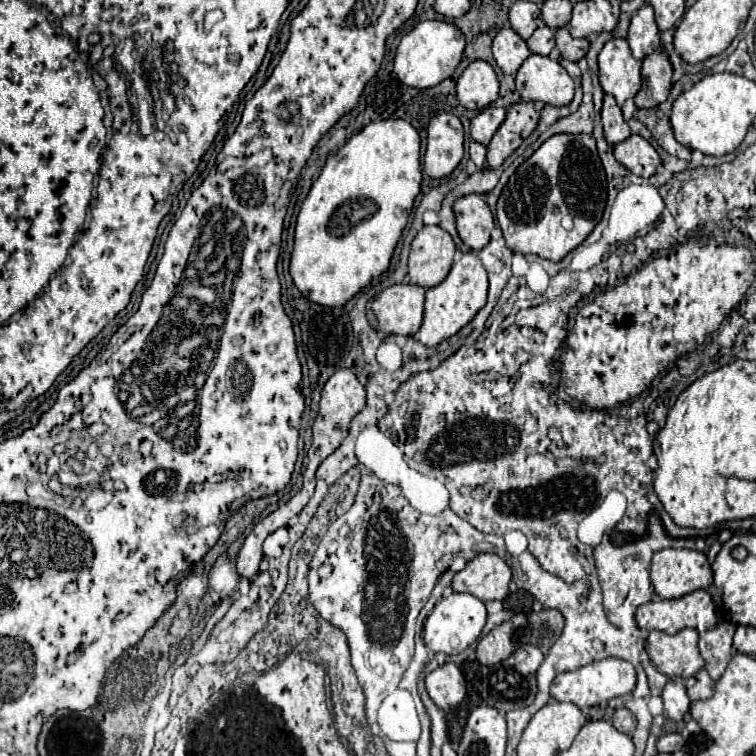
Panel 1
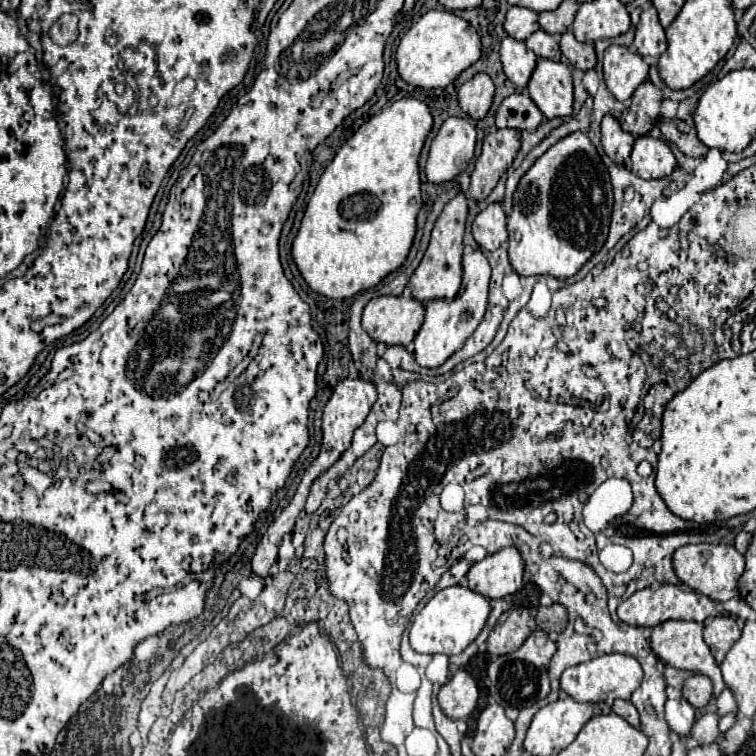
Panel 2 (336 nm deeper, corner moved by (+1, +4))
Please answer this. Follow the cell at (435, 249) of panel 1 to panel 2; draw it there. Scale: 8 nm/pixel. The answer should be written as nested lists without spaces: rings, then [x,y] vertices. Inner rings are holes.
[[[457,193],[457,197],[453,197],[443,213],[439,215],[433,233],[431,233],[431,241],[429,247],[425,251],[423,261],[419,263],[419,267],[415,269],[415,273],[409,279],[411,285],[411,295],[417,301],[431,301],[431,299],[453,299],[459,293],[461,287],[461,275],[463,275],[463,267],[461,267],[461,257],[463,257],[463,229],[465,229],[465,219],[467,219],[467,197],[465,193]]]

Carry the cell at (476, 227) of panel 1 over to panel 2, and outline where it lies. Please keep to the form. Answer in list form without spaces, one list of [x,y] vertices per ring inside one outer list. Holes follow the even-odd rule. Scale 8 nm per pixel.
[[[491,203],[487,209],[483,209],[475,217],[475,221],[473,221],[473,237],[487,251],[499,249],[509,239],[507,215],[503,213],[499,203]]]

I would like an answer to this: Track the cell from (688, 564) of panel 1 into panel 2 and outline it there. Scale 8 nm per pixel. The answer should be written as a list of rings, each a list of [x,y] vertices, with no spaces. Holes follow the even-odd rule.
[[[711,543],[683,545],[679,547],[679,551],[675,551],[673,565],[675,565],[677,577],[687,587],[711,597],[713,601],[723,603],[739,595],[739,577],[743,575],[743,569],[745,569],[745,557],[733,545],[711,545]]]

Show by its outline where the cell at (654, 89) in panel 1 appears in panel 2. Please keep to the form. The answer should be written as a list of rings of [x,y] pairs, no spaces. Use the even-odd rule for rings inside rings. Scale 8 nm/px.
[[[651,81],[641,83],[631,97],[631,105],[625,109],[625,115],[619,117],[621,129],[633,137],[647,135],[659,119],[661,101],[663,95]]]

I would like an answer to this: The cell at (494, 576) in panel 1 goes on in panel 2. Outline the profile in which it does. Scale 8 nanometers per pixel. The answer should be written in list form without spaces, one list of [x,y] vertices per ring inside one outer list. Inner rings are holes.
[[[505,547],[469,569],[469,589],[487,599],[507,597],[523,587],[523,569],[521,553],[515,547]]]

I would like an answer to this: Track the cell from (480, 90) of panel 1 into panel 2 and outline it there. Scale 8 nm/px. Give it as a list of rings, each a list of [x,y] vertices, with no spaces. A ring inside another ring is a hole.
[[[479,73],[471,81],[461,85],[457,93],[459,107],[463,113],[471,115],[473,119],[485,119],[493,103],[493,93],[495,93],[495,85],[491,77],[485,73]]]

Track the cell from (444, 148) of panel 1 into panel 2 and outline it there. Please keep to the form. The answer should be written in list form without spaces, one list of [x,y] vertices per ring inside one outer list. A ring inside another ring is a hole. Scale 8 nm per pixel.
[[[449,117],[431,143],[425,175],[429,183],[445,183],[467,169],[475,155],[475,127],[461,117]]]

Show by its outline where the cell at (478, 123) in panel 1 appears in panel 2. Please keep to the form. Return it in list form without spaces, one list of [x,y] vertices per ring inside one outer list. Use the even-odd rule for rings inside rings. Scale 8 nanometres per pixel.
[[[527,93],[509,95],[507,99],[503,99],[495,117],[499,129],[519,129],[519,131],[521,129],[535,131],[543,121],[543,113]]]

